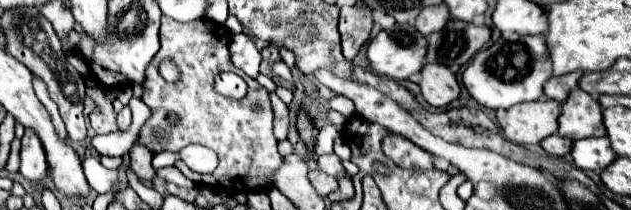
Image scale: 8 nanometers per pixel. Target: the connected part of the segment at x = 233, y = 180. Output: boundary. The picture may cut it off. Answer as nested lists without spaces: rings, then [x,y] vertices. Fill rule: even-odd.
[[[161,16],[159,38],[161,50],[151,60],[151,66],[147,66],[147,78],[143,82],[143,102],[151,108],[153,114],[139,132],[139,144],[145,146],[151,154],[157,154],[161,150],[179,152],[189,144],[203,144],[211,148],[219,156],[219,166],[211,174],[199,174],[189,170],[183,162],[175,162],[175,166],[195,184],[237,192],[273,188],[273,174],[283,164],[283,156],[277,152],[277,138],[273,134],[273,110],[269,102],[269,92],[257,80],[249,78],[233,66],[229,58],[229,30],[205,18],[193,22],[177,22],[173,18]],[[163,60],[171,60],[177,64],[181,72],[177,82],[165,82],[159,74],[159,66]],[[221,72],[235,72],[247,82],[245,98],[227,98],[213,88],[213,80]],[[255,104],[261,104],[259,112],[253,110]],[[171,114],[177,116],[177,124],[169,122]],[[155,128],[165,128],[169,132],[167,144],[155,142]]]

